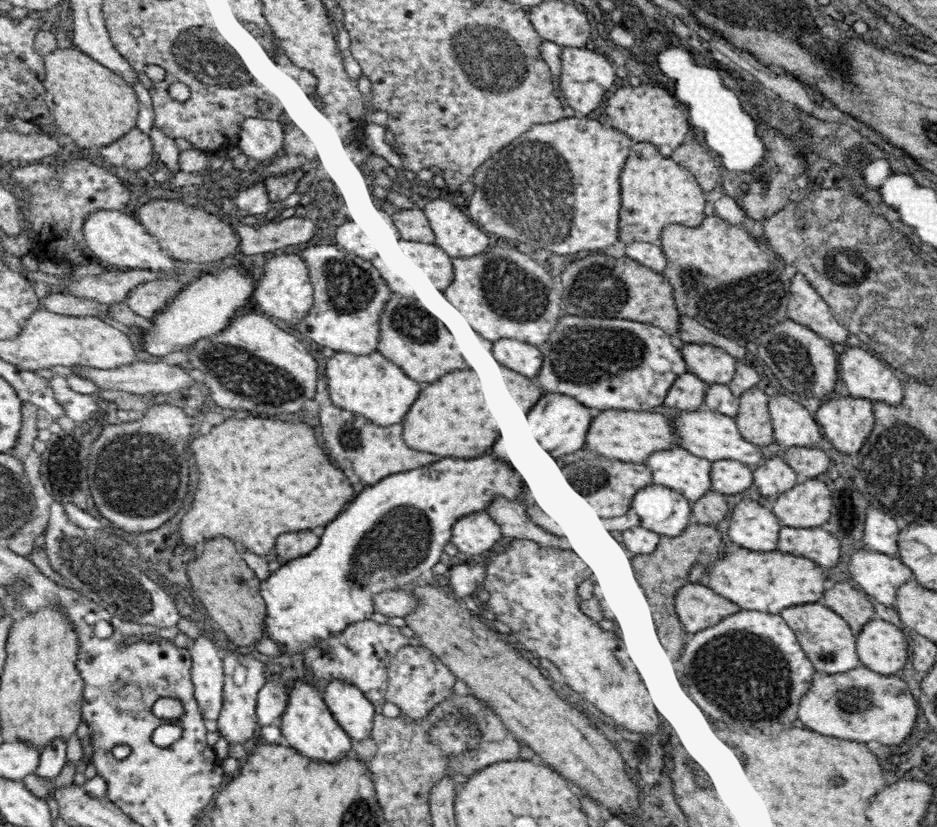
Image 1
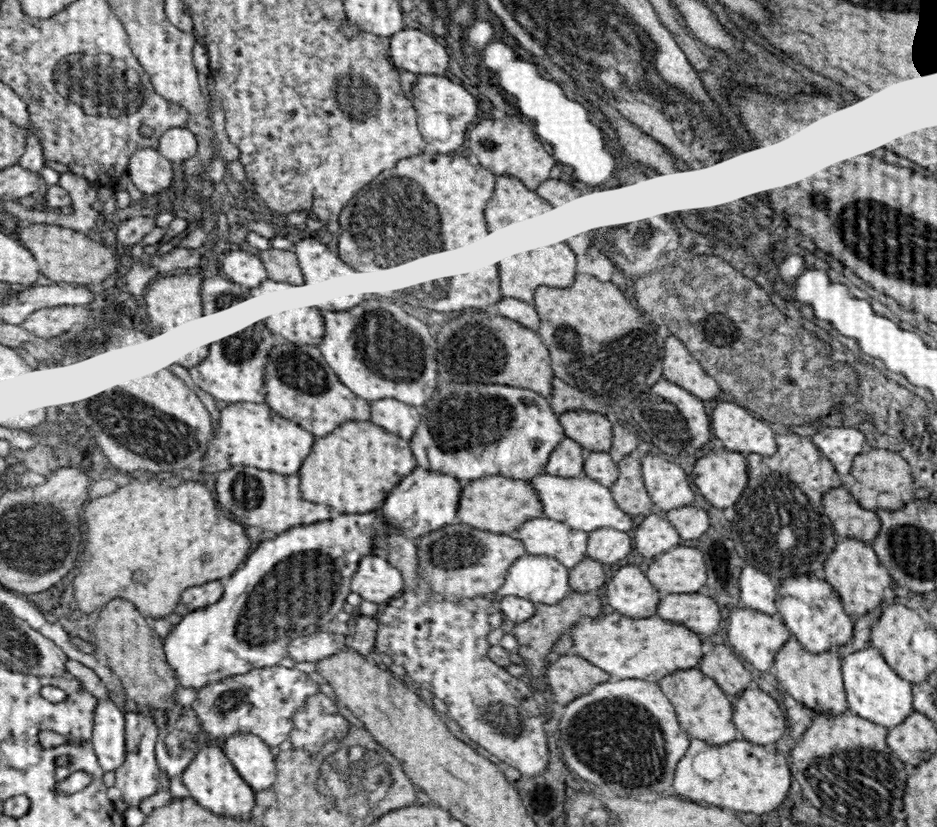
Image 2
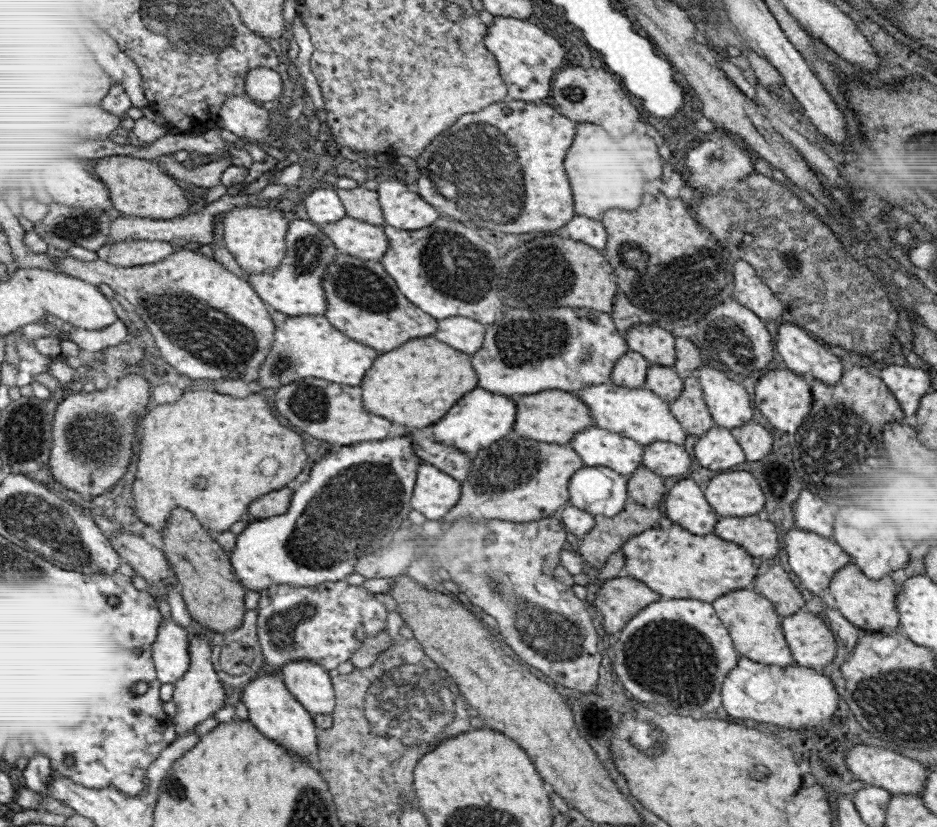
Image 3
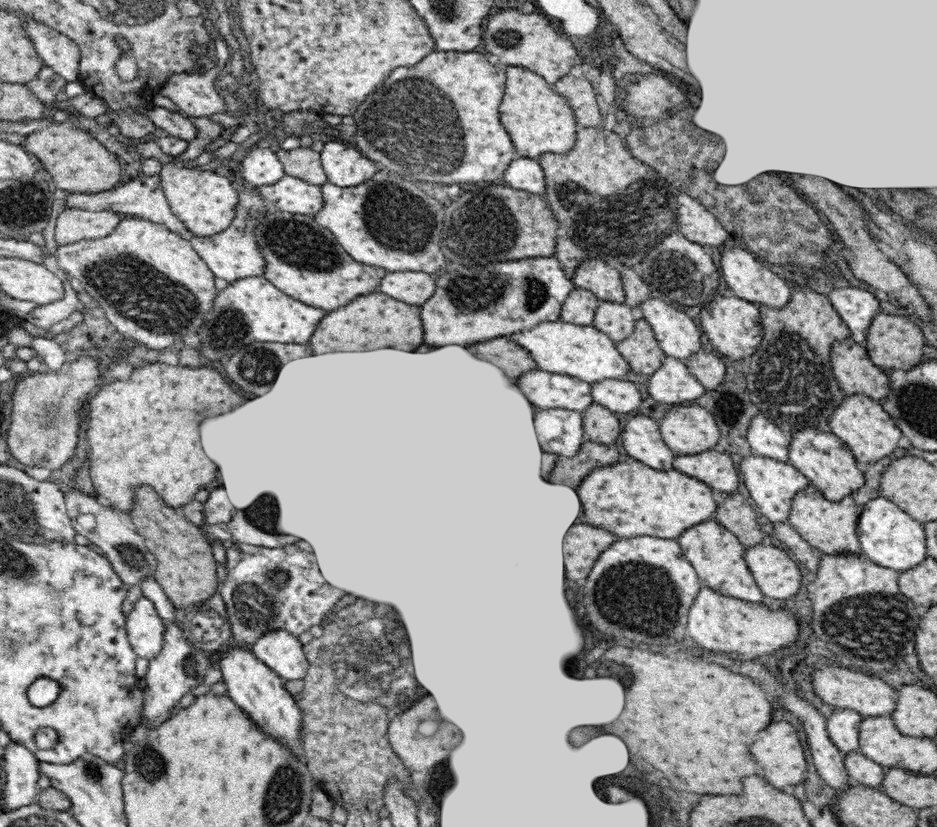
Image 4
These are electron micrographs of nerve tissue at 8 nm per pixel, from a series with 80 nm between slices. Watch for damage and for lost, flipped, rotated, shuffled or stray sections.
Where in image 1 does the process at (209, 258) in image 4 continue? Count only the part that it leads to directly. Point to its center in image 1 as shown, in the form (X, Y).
(352, 294)

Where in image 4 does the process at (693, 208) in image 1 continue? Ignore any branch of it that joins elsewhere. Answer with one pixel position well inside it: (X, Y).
(540, 122)

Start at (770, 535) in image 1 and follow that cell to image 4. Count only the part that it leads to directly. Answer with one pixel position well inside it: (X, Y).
(641, 439)

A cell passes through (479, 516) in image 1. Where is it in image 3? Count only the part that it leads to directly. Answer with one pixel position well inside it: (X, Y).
(437, 493)

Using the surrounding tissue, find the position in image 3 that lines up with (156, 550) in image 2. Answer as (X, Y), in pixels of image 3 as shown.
(219, 456)

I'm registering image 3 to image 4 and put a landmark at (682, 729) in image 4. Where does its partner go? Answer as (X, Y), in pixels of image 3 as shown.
(705, 791)

